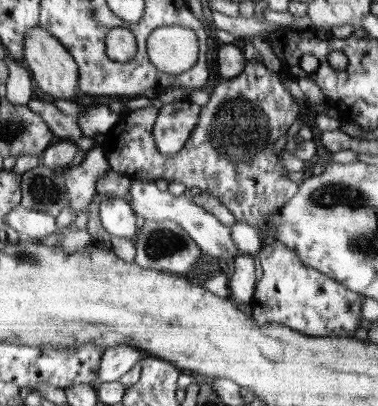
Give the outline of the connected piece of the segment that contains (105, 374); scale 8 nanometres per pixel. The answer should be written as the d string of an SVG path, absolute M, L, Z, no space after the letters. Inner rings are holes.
M121 344L108 347L103 351L98 369L98 383L117 381L142 359L142 351L135 346Z

